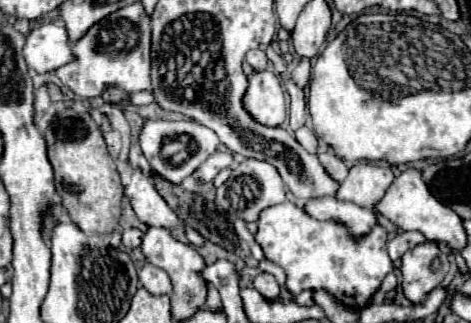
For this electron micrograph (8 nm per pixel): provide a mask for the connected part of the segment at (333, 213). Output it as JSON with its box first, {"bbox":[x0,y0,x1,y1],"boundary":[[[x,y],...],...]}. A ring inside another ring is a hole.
{"bbox":[305,197,379,239],"boundary":[[[321,197],[321,199],[311,199],[305,205],[305,211],[321,221],[335,221],[343,223],[351,235],[351,239],[361,239],[369,235],[369,231],[379,223],[377,215],[373,209],[341,201],[335,197]]]}

